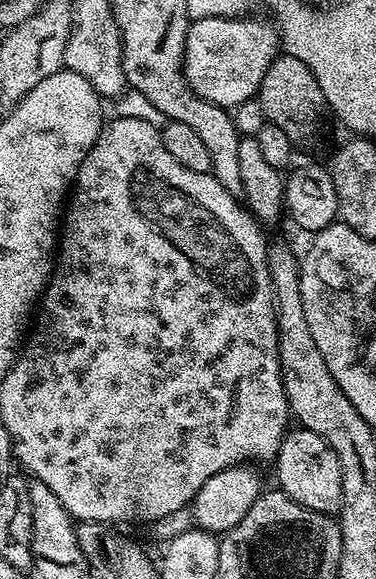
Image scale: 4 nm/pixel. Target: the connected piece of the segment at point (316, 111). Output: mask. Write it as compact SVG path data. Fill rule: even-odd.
M285 53L279 54L268 67L256 100L261 105L267 122L279 126L295 145L316 138L325 115L328 115L326 98L315 74L308 69L306 62Z

